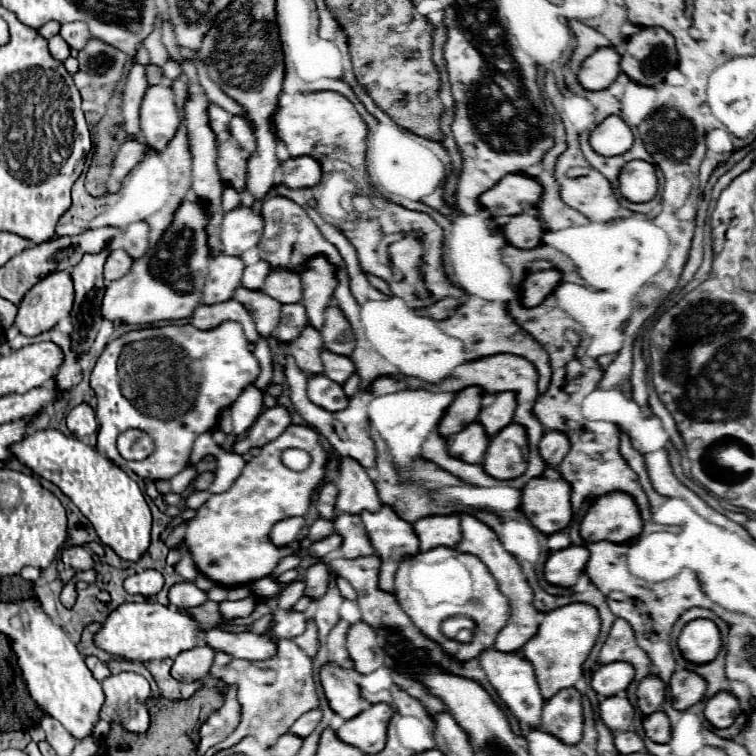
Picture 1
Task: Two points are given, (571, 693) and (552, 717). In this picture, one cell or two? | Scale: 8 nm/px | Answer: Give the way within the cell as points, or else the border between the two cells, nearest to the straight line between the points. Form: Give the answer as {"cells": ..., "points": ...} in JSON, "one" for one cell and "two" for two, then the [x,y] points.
{"cells":"one","points":[[558,700]]}

